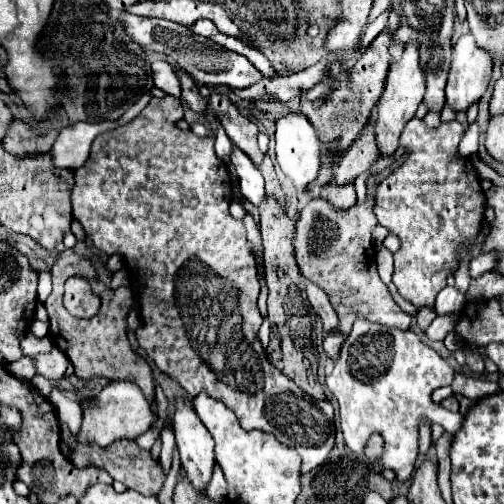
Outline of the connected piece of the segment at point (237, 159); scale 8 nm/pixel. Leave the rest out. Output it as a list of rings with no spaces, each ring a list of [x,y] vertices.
[[[233,146],[233,150],[231,150],[231,164],[233,164],[235,170],[237,170],[243,196],[245,196],[251,204],[259,206],[259,204],[263,202],[263,194],[265,194],[265,182],[263,182],[261,172],[259,172],[257,166],[247,158],[247,154],[243,154],[237,146]]]

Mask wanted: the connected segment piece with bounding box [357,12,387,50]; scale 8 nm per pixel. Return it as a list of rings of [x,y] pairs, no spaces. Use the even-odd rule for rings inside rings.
[[[383,12],[379,18],[375,18],[373,22],[369,22],[369,26],[365,28],[365,32],[363,32],[363,36],[361,36],[357,48],[359,48],[359,50],[367,48],[367,46],[369,46],[369,44],[371,44],[371,42],[381,34],[381,32],[383,32],[385,22],[387,22],[387,12]]]

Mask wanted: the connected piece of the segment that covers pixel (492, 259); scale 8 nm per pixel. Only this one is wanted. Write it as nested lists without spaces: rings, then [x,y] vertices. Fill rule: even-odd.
[[[495,250],[477,256],[471,262],[471,278],[477,278],[477,276],[481,276],[481,274],[493,270],[493,268],[497,268],[497,262],[499,262],[499,252],[495,252]]]

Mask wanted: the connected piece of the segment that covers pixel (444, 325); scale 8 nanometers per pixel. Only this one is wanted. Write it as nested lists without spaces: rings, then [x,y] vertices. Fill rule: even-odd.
[[[445,314],[445,316],[437,316],[431,322],[431,326],[425,330],[425,336],[429,340],[443,340],[449,330],[453,330],[453,326],[451,326],[451,318]]]

